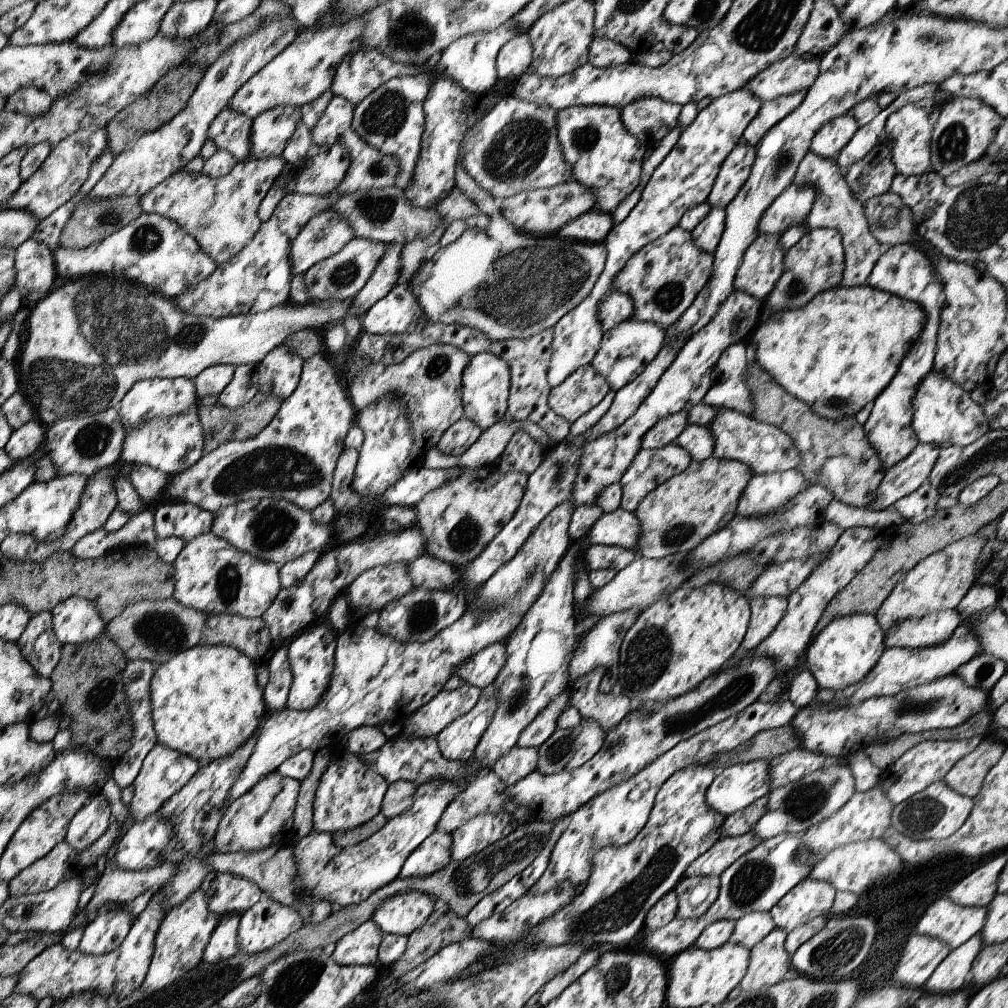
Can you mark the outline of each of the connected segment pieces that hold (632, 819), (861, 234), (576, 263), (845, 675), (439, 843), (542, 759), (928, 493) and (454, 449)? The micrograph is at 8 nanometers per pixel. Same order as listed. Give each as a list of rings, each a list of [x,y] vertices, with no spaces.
[[[786,698],[780,702],[762,703],[754,702],[747,706],[742,712],[731,716],[688,740],[679,742],[672,750],[656,758],[652,764],[648,764],[642,772],[638,772],[634,778],[616,784],[614,788],[608,788],[602,794],[596,794],[594,800],[590,800],[586,806],[582,806],[576,814],[568,817],[567,828],[558,838],[546,872],[539,878],[538,882],[526,892],[526,894],[546,894],[549,890],[556,890],[560,882],[572,882],[576,890],[581,893],[592,874],[592,858],[602,848],[618,848],[630,844],[640,830],[646,826],[650,812],[654,806],[654,799],[658,790],[668,778],[678,770],[700,763],[713,755],[722,754],[734,750],[740,744],[748,742],[758,732],[780,728],[790,725],[792,718],[796,716],[798,709]]]
[[[810,151],[804,155],[796,176],[792,176],[792,182],[798,186],[812,186],[816,190],[816,202],[812,204],[812,210],[808,213],[806,226],[809,229],[834,228],[842,234],[842,244],[845,247],[845,268],[840,286],[850,288],[866,284],[868,276],[882,256],[885,247],[874,238],[865,216],[865,204],[858,201],[858,198],[852,194],[837,162],[820,158]]]
[[[457,160],[455,184],[462,194],[474,201],[479,212],[488,214],[492,220],[485,229],[468,229],[458,240],[447,246],[439,246],[432,252],[427,263],[418,269],[409,282],[412,294],[418,298],[430,323],[457,324],[476,328],[492,341],[512,338],[530,338],[540,330],[553,328],[565,314],[588,298],[596,279],[604,272],[608,252],[605,242],[579,243],[556,235],[531,235],[516,230],[497,209],[497,200],[482,190]]]
[[[851,614],[834,618],[806,648],[806,668],[814,675],[820,689],[844,690],[860,682],[884,654],[884,632],[875,615]]]
[[[437,828],[408,856],[397,877],[430,876],[451,861],[451,852],[451,834]]]
[[[582,718],[576,728],[556,729],[548,740],[539,746],[536,771],[556,774],[562,770],[574,770],[588,762],[600,750],[606,732],[592,718]]]
[[[926,481],[910,496],[900,498],[894,505],[894,510],[900,512],[906,523],[920,524],[936,514],[939,497],[938,490]]]
[[[458,419],[437,442],[436,448],[448,456],[460,456],[482,434],[482,429],[472,419]]]

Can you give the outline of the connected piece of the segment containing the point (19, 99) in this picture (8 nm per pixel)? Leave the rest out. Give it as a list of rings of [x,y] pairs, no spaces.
[[[34,86],[16,90],[16,94],[12,94],[6,100],[4,110],[16,111],[16,114],[38,116],[38,118],[42,118],[44,114],[50,114],[53,101],[44,90],[34,88]]]

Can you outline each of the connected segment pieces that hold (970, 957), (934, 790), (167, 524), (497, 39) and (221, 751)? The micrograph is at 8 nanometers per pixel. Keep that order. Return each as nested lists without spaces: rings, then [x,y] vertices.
[[[981,933],[972,935],[964,944],[950,951],[950,954],[932,973],[924,986],[928,994],[952,994],[962,988],[967,981],[970,968],[976,955],[981,951]]]
[[[936,781],[893,808],[891,825],[910,840],[943,841],[952,836],[968,820],[972,812],[973,798],[958,794],[944,781]]]
[[[161,502],[153,508],[155,532],[160,540],[170,536],[194,540],[200,534],[212,532],[214,514],[188,502]]]
[[[514,17],[506,20],[496,30],[492,32],[480,32],[480,34],[468,34],[454,40],[452,44],[447,46],[439,55],[434,59],[432,70],[440,76],[452,78],[454,82],[460,84],[462,88],[470,91],[473,94],[480,94],[484,90],[489,90],[500,79],[496,70],[496,58],[500,49],[512,40],[514,36],[518,36],[518,26]]]
[[[195,646],[176,654],[170,662],[159,666],[150,684],[150,702],[157,742],[188,755],[199,762],[230,758],[240,746],[247,745],[263,728],[266,704],[262,688],[256,684],[254,662],[231,646]]]

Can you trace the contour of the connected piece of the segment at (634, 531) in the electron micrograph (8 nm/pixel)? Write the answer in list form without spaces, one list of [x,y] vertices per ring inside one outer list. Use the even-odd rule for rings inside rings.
[[[618,508],[610,514],[601,514],[587,535],[592,545],[614,545],[632,550],[636,548],[640,532],[640,520],[635,513]]]

